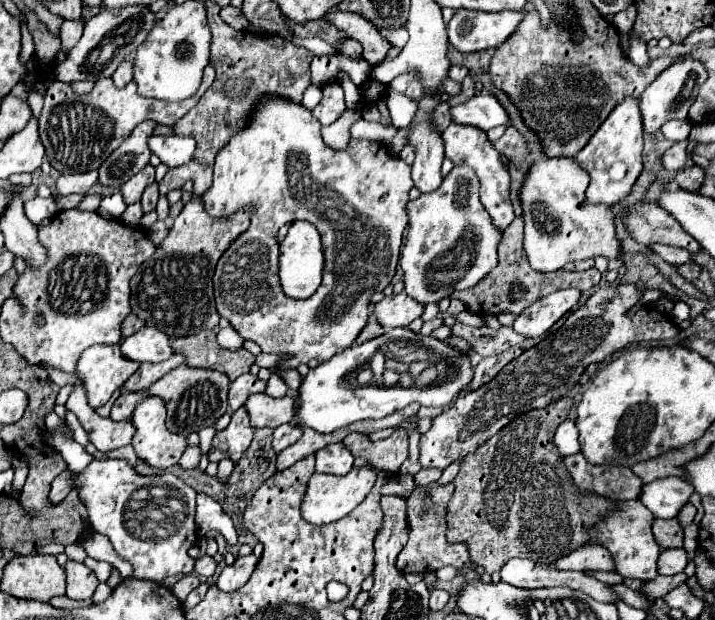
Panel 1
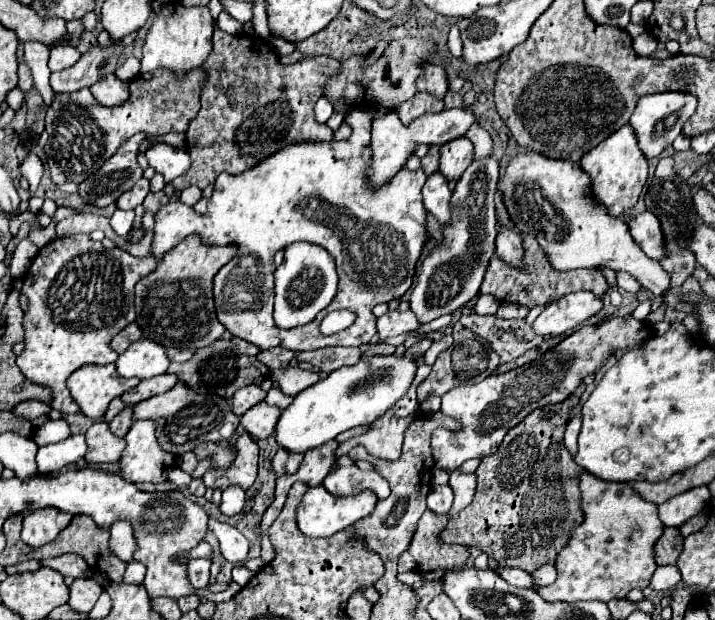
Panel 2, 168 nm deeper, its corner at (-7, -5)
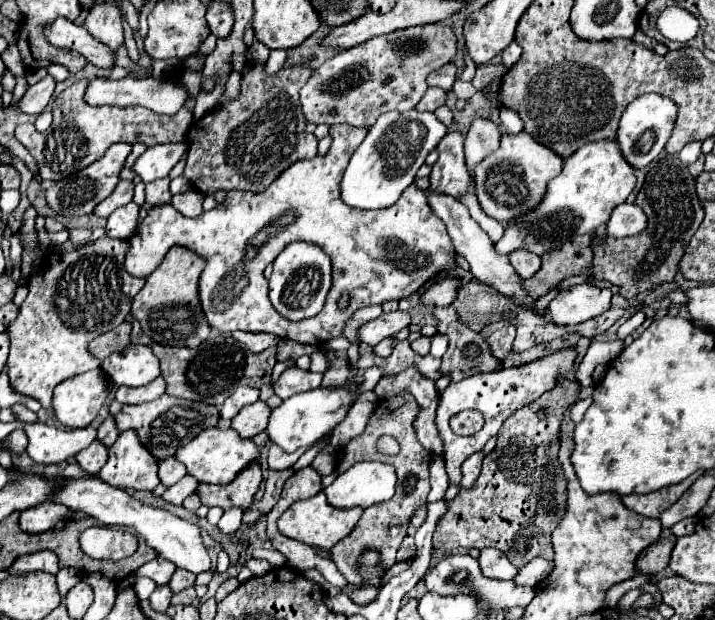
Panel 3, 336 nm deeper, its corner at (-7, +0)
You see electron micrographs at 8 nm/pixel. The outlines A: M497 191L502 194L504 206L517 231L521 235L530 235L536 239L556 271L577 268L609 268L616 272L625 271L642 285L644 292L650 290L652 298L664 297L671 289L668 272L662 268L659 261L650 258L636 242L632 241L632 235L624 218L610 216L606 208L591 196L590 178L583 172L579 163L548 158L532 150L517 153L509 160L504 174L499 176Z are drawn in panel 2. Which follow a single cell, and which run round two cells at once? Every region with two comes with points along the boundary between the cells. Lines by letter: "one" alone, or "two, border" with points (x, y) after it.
A: one

